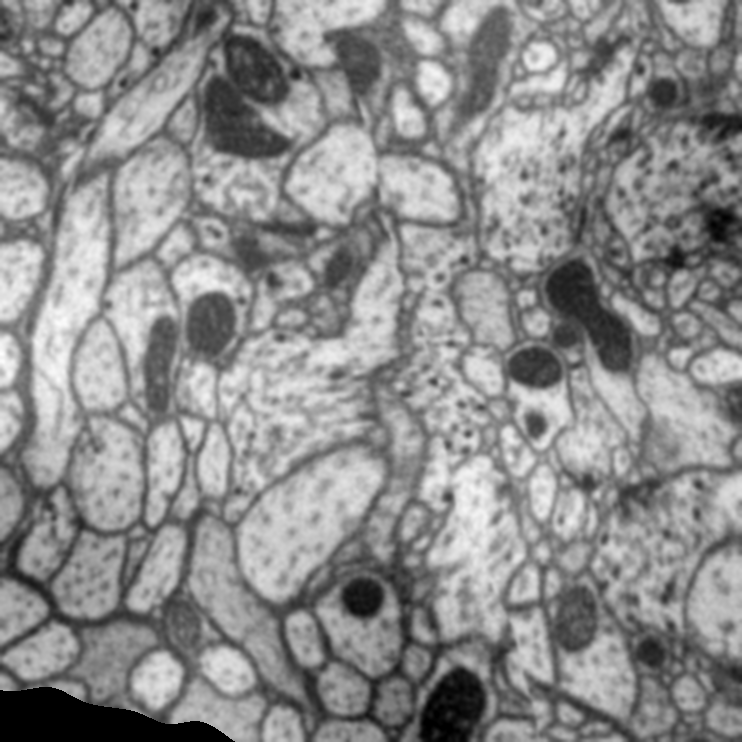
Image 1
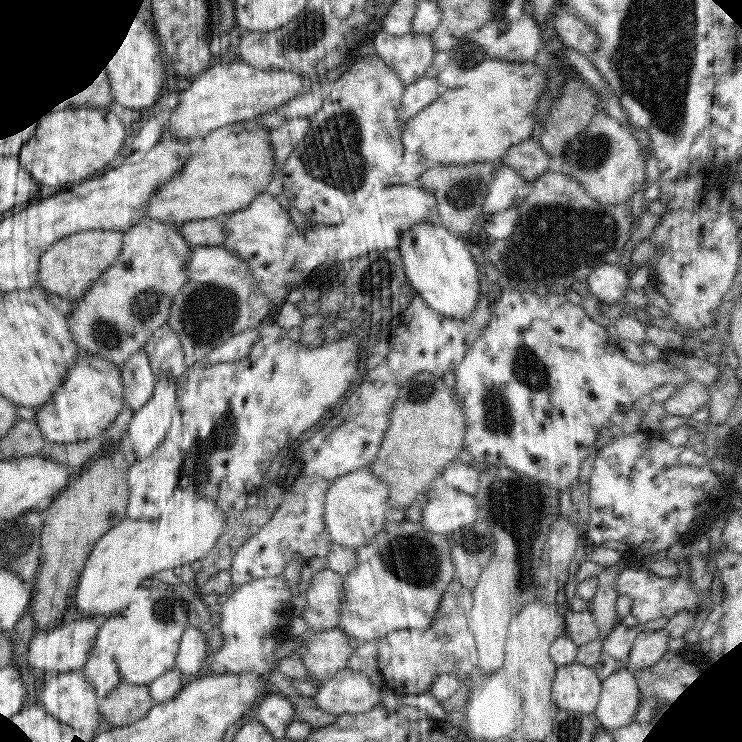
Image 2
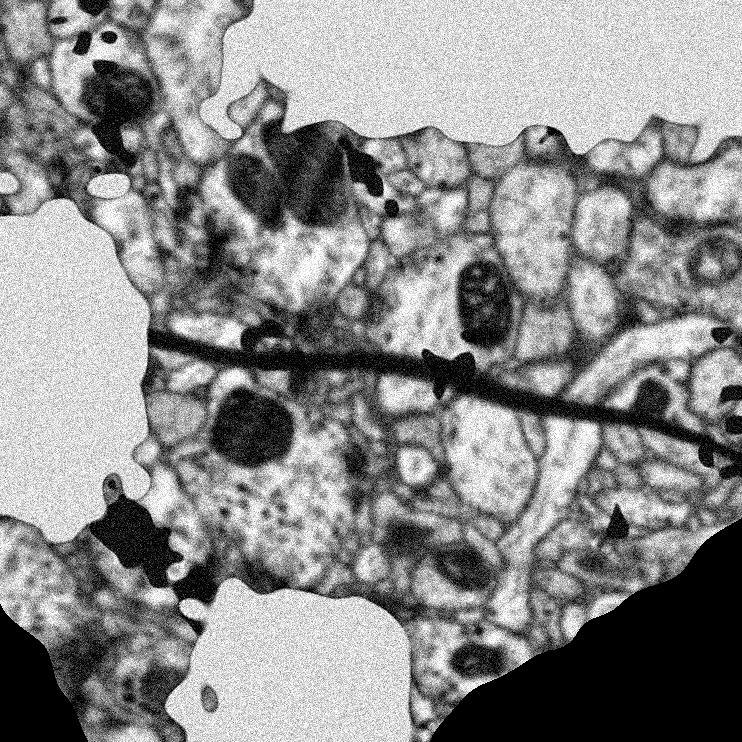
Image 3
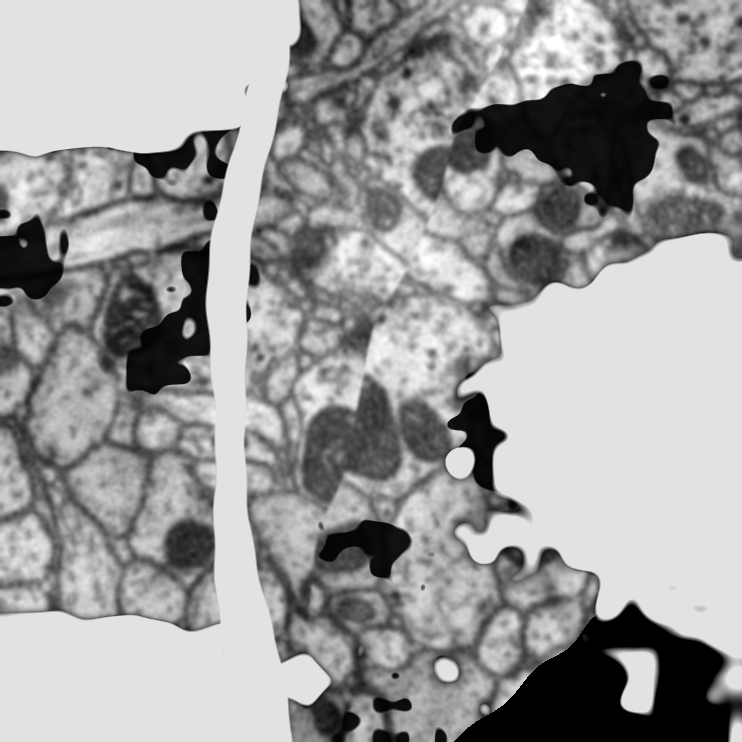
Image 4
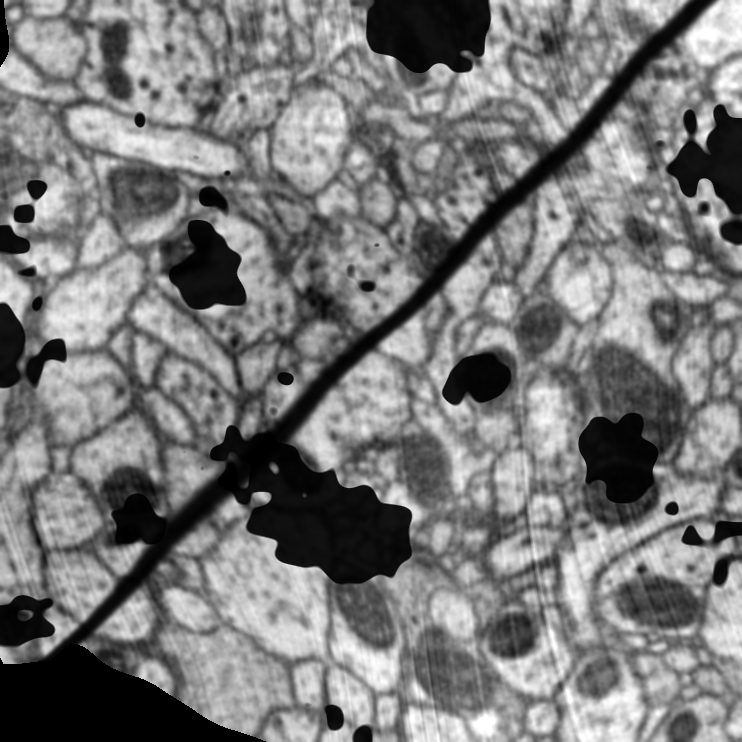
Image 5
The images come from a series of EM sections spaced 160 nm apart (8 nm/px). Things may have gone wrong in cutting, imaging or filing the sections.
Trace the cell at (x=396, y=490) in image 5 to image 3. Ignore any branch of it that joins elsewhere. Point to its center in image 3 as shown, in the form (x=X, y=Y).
(x=120, y=217)

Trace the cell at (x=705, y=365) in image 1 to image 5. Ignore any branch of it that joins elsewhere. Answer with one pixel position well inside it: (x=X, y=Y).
(x=714, y=434)

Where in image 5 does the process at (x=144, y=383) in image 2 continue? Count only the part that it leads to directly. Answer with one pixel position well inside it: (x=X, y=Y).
(x=164, y=414)

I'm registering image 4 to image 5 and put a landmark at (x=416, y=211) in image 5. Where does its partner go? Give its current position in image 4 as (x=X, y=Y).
(x=347, y=180)

